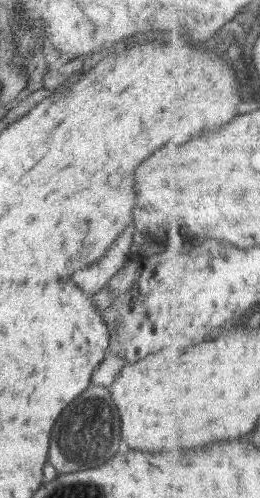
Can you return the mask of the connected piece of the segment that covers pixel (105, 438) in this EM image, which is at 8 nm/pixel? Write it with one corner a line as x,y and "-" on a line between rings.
101,385
89,386
71,406
63,409
63,414
55,422
51,434
51,460
57,460
57,464
51,466
55,466
57,472
67,474
89,470
107,462
117,448
117,426
122,423
118,415
110,389

